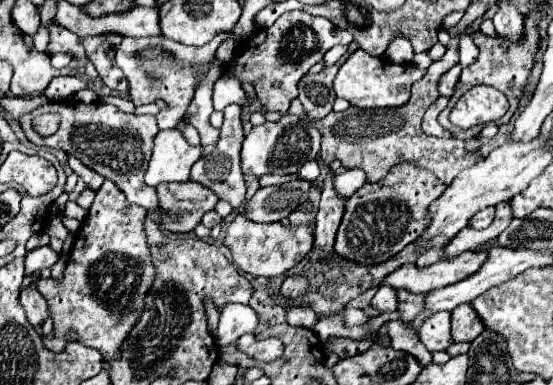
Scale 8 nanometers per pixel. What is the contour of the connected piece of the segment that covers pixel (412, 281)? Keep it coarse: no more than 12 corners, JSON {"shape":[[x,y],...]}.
{"shape":[[464,251],[428,267],[406,263],[382,285],[428,293],[466,279],[486,251]]}

